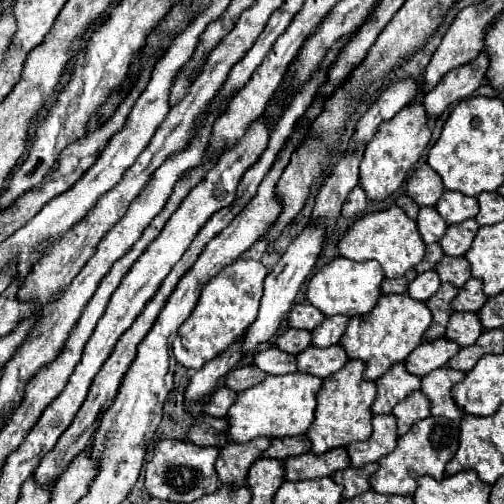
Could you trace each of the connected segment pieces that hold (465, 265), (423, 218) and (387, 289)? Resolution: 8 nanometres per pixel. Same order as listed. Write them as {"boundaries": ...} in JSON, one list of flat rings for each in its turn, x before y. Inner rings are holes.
{"boundaries":[[[443,256,439,266,435,266,435,272,439,274,441,282,449,282,457,288,463,286,463,282,467,282,471,278,471,266,463,256,461,258]],[[421,208,417,218,417,228,423,242,431,244,431,242,439,242,439,238,447,230,447,224,443,222,443,218,439,218,439,214,435,214,433,208]],[[405,278,383,280,383,282,381,282,381,292,383,292,383,294,405,294,407,284,409,284,409,282,407,282]]]}

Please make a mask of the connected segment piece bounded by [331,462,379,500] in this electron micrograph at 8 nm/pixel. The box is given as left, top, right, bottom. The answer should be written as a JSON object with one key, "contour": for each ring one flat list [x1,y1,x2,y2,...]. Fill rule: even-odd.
{"contour":[[377,462,373,464,367,464,363,468,345,468,345,470,339,470,335,472,331,478,343,486,343,498,349,500,349,498,355,498,363,492,369,490,369,484,367,484,367,476,371,476,375,470,377,470]]}

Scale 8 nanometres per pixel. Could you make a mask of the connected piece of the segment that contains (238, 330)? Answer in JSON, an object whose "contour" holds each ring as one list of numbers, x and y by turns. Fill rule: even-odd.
{"contour":[[239,258,233,264,225,266,217,276,213,276,207,284,203,284,201,294,199,294,199,302,193,308,191,316,181,324,181,328,177,330,177,338,173,340,173,354,177,358,179,364,183,364,185,368,191,370,199,370,205,362,213,360,215,356,219,356,227,346,231,346,237,338,243,336,245,328,251,326,251,322,255,322,255,314,259,310,259,300,263,296,263,280,267,276,265,266,259,260,251,260,251,258]]}

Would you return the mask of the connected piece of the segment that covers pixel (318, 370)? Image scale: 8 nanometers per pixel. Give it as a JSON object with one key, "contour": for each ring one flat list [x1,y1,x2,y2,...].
{"contour":[[335,344,329,348,309,346,307,350,299,352,295,356,295,360,297,360,297,372,311,374,317,378,327,378,347,362,347,356,345,356,343,348,339,348,339,344]]}

